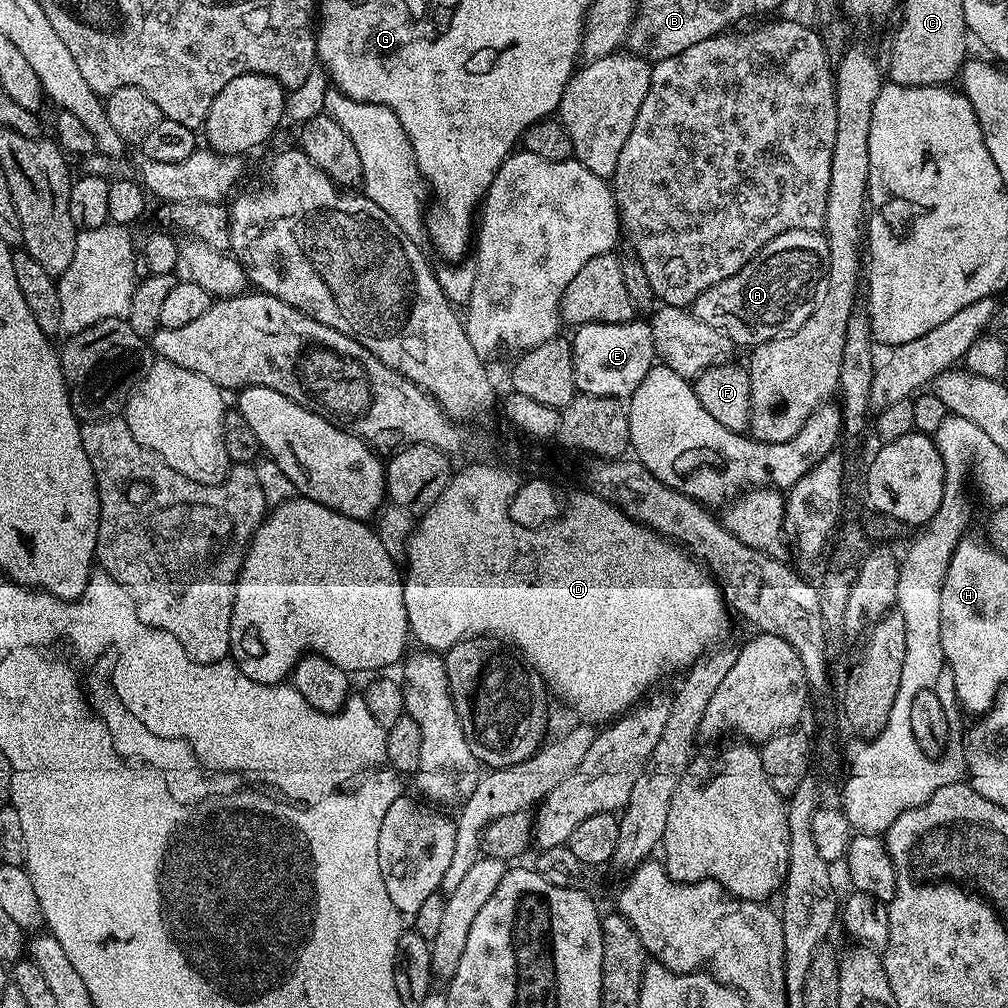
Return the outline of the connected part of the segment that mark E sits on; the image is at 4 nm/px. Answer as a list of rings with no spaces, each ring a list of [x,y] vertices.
[[[637,318],[625,324],[582,324],[570,336],[573,348],[573,372],[577,393],[585,396],[609,396],[627,401],[642,386],[642,378],[657,363],[658,357],[651,323]]]

